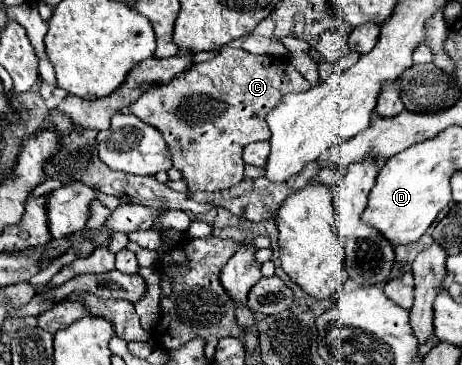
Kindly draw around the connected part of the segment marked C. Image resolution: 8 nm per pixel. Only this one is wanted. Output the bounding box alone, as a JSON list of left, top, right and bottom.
[131,47,311,193]

